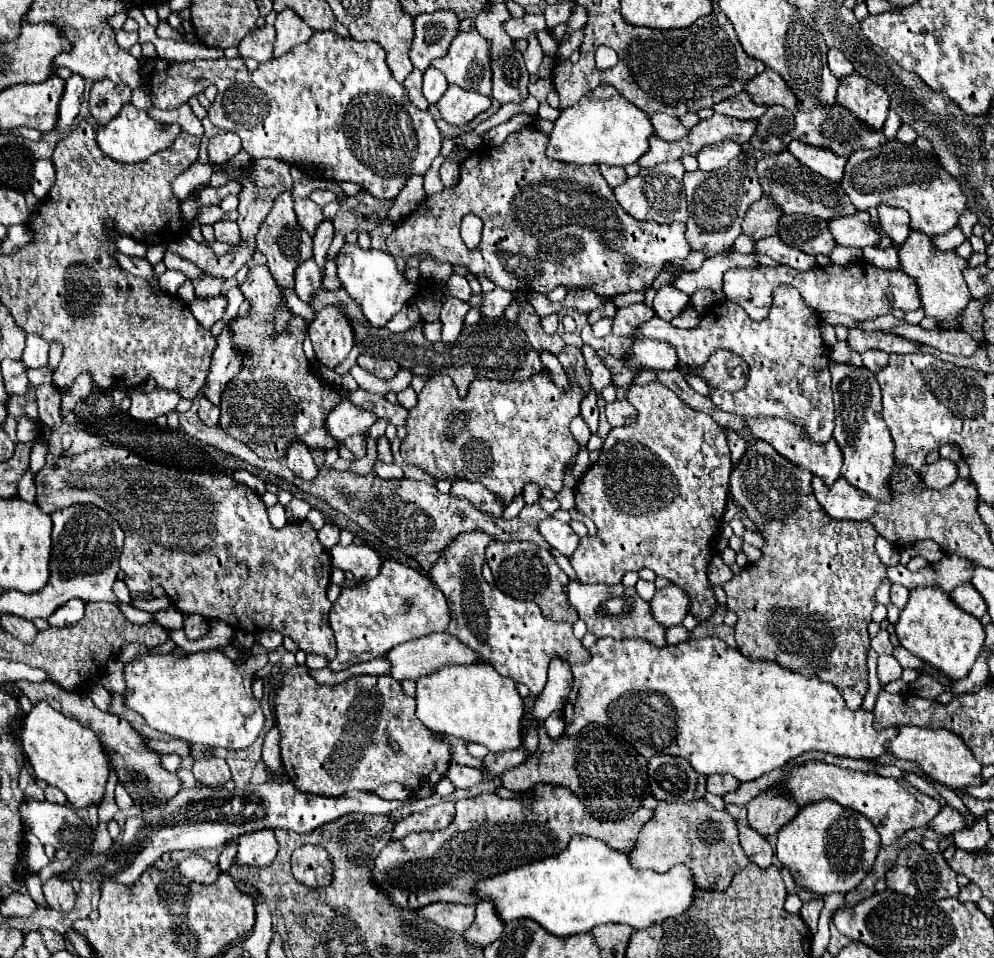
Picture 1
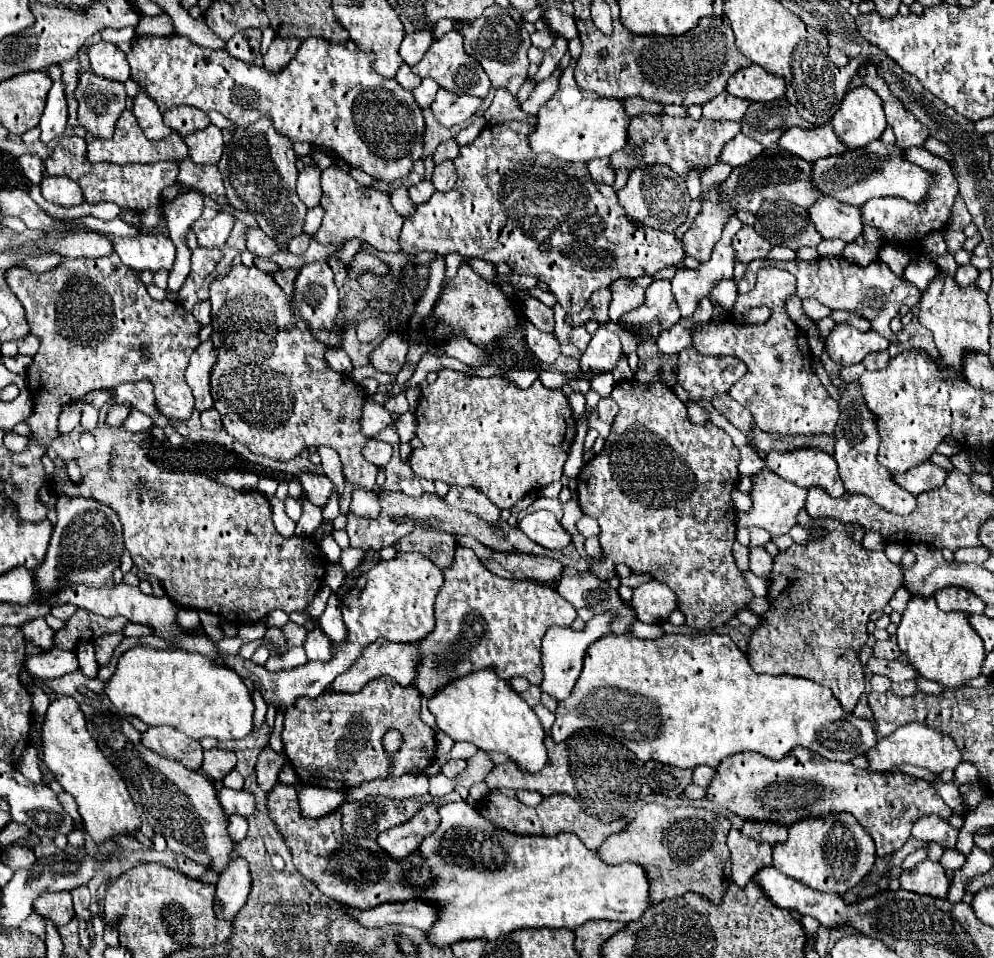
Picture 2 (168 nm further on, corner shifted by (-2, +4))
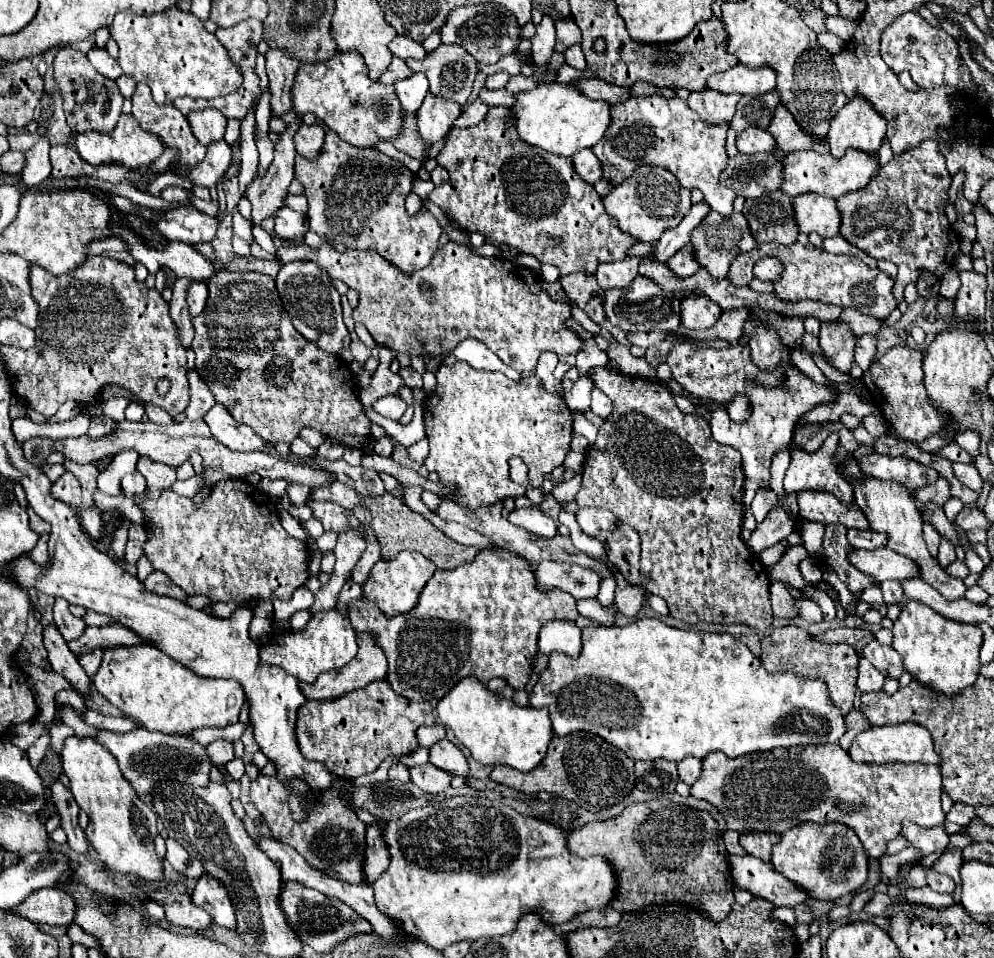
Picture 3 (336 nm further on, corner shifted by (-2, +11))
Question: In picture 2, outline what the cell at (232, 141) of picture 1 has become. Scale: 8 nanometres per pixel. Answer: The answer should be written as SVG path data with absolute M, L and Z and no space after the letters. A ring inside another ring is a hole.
M209 125L203 131L195 131L185 137L189 157L195 165L217 165L223 153L223 133L219 127Z

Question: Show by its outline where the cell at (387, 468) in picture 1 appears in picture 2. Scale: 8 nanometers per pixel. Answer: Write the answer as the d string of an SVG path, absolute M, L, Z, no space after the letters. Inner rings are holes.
M411 477L411 479L401 479L401 489L403 489L407 495L411 495L411 497L419 497L419 495L423 495L423 493L425 493L417 477Z

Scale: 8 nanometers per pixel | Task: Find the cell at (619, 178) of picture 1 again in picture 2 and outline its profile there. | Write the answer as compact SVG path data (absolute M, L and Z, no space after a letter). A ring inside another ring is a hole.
M593 159L591 163L587 163L587 167L589 167L589 173L593 179L597 179L605 185L611 185L615 181L615 173L609 167L609 159Z

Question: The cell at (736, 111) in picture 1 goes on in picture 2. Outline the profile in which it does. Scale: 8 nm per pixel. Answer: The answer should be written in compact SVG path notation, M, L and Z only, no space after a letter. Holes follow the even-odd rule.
M723 93L723 95L717 95L715 99L711 99L709 103L705 103L701 109L703 109L705 119L741 121L741 117L745 115L747 107L749 107L747 99L739 99L739 97Z

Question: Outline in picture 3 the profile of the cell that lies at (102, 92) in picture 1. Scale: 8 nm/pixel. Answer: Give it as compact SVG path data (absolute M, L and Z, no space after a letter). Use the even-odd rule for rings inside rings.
M61 48L53 62L55 80L57 86L63 92L63 110L67 116L67 124L73 128L73 132L81 134L85 130L95 132L111 132L121 116L123 96L115 84L115 80L103 78L95 68L89 64L87 56L73 50L73 48Z

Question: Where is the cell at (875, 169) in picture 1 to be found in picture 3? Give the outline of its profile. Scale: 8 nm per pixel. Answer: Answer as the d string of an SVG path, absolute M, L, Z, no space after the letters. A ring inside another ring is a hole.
M849 148L843 158L833 158L831 154L819 154L815 150L805 150L805 152L791 152L783 160L785 164L785 180L783 180L783 192L789 196L799 196L799 194L819 194L819 196L829 196L829 198L839 198L847 192L855 192L859 188L865 188L879 172L879 156L877 154L867 154L867 152L857 152L855 148Z

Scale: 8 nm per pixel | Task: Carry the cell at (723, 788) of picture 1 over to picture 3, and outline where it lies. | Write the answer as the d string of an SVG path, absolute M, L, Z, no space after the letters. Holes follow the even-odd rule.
M687 758L687 760L681 760L679 762L679 778L683 782L687 782L689 786L695 784L695 780L701 776L701 766L703 766L703 760L699 758Z

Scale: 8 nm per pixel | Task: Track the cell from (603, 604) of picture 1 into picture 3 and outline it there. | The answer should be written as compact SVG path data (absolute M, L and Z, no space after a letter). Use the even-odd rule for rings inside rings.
M543 560L535 568L535 578L541 588L559 588L563 592L569 592L575 600L597 598L601 586L601 576L597 572L569 562Z

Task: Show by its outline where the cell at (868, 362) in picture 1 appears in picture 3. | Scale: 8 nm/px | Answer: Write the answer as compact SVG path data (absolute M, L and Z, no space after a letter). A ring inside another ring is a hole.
M859 336L855 346L855 360L857 364L867 370L873 362L873 356L877 354L877 338L875 336Z

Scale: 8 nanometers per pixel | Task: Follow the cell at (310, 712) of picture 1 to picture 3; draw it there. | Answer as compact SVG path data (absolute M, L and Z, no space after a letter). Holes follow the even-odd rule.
M387 680L347 692L335 700L307 700L297 710L297 746L307 760L325 764L337 778L359 778L375 772L389 756L405 756L419 748L417 728L433 726L435 716L427 700L409 700L397 694Z

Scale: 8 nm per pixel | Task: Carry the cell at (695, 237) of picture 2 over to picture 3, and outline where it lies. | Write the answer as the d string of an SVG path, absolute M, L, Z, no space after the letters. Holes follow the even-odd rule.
M689 244L685 248L681 248L679 252L675 252L675 256L671 256L667 260L667 264L673 268L673 272L677 276L691 276L695 272L699 272L699 262L697 262L697 256L695 256L695 248Z

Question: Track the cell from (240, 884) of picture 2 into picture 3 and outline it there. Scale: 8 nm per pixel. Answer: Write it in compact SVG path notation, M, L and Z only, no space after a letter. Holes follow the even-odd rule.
M201 876L193 890L193 902L205 912L209 912L215 924L231 928L231 930L237 928L233 902L221 880L211 876Z

